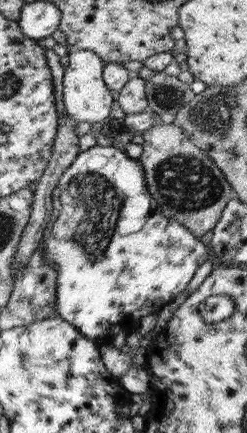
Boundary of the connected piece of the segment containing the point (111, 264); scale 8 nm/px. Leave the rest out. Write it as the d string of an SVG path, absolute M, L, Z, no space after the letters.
M94 145L86 150L79 151L72 164L65 169L65 173L57 180L51 194L52 211L50 218L43 230L42 248L45 261L52 265L57 272L55 284L55 307L62 320L71 324L82 336L98 343L112 342L117 334L128 335L139 328L139 320L147 314L156 314L164 304L172 301L175 294L179 294L186 288L194 270L200 266L209 256L209 250L205 240L191 235L184 226L175 220L166 218L156 208L156 201L147 191L143 170L138 159L132 159L125 151L111 146Z

